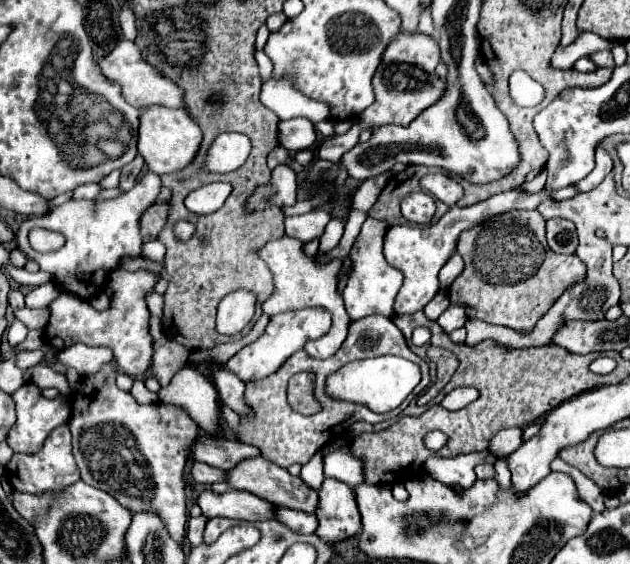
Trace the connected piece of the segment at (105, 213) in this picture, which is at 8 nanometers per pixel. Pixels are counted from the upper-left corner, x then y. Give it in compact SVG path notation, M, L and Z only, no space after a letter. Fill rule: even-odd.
M146 173L138 179L128 193L106 199L106 201L78 201L72 199L60 207L54 207L50 213L40 217L26 219L16 233L18 249L24 251L30 259L40 265L40 271L52 275L52 281L82 301L90 301L98 293L104 291L104 285L114 269L120 267L122 257L138 257L142 253L142 237L140 237L140 219L148 207L154 205L160 193L160 175ZM48 225L52 231L60 231L66 237L66 245L52 253L34 253L28 243L28 231L32 227Z

